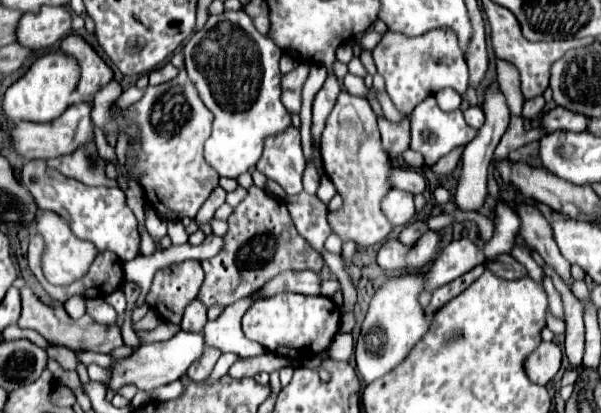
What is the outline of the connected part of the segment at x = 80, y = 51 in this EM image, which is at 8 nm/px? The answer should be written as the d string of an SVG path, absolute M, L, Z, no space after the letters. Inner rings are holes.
M71 34L61 42L61 52L73 56L81 68L81 80L77 84L77 94L89 100L95 92L113 80L113 70L97 56L97 52L79 36Z

